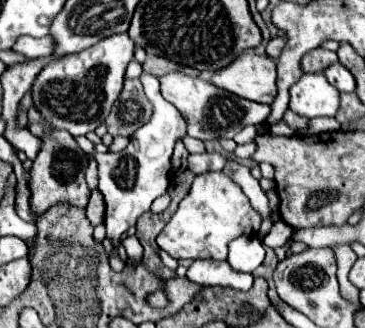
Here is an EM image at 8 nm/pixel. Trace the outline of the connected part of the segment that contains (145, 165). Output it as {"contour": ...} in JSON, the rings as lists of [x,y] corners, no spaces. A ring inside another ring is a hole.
{"contour":[[[142,71],[140,81],[146,97],[154,103],[152,119],[130,137],[130,145],[124,151],[108,153],[108,155],[100,155],[100,153],[92,155],[94,161],[98,163],[98,191],[104,195],[104,201],[106,201],[104,225],[106,225],[108,237],[114,243],[120,241],[122,233],[126,233],[130,227],[136,225],[136,219],[150,209],[156,197],[166,193],[170,185],[168,173],[170,173],[170,157],[172,157],[174,145],[178,139],[186,135],[186,121],[178,113],[178,109],[166,103],[166,99],[160,95],[158,79]]]}

